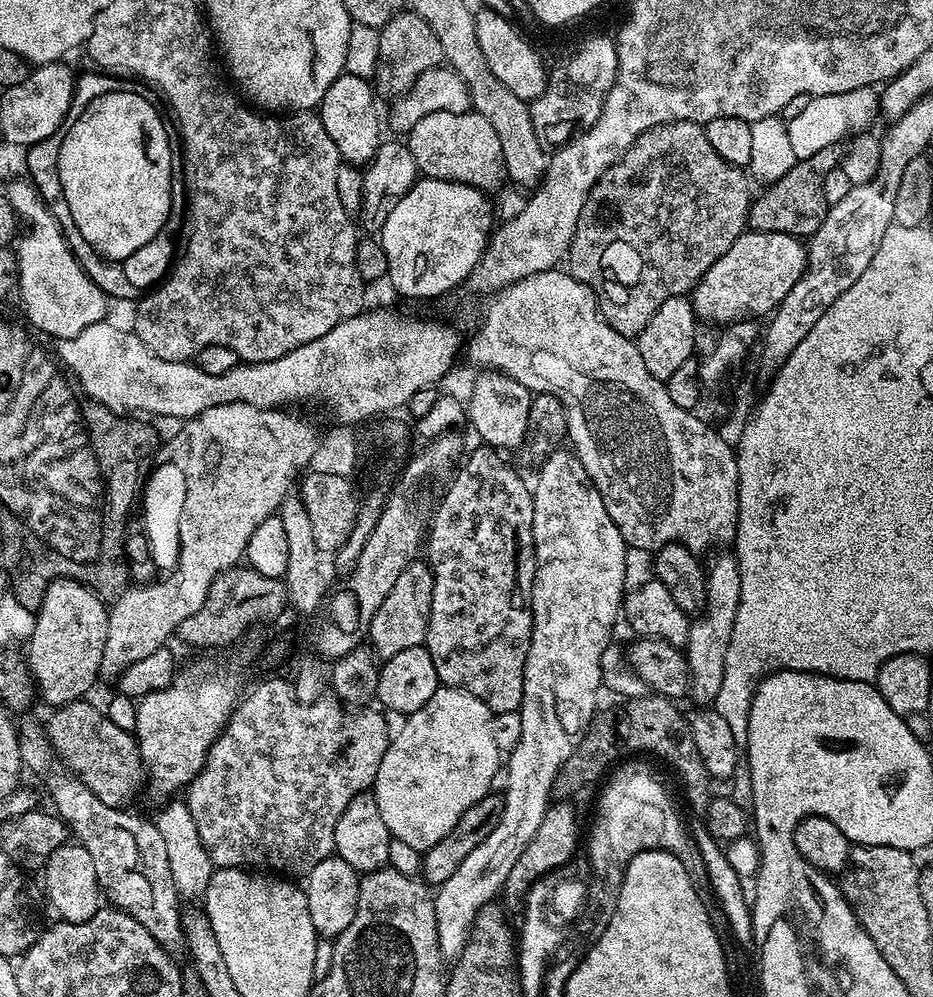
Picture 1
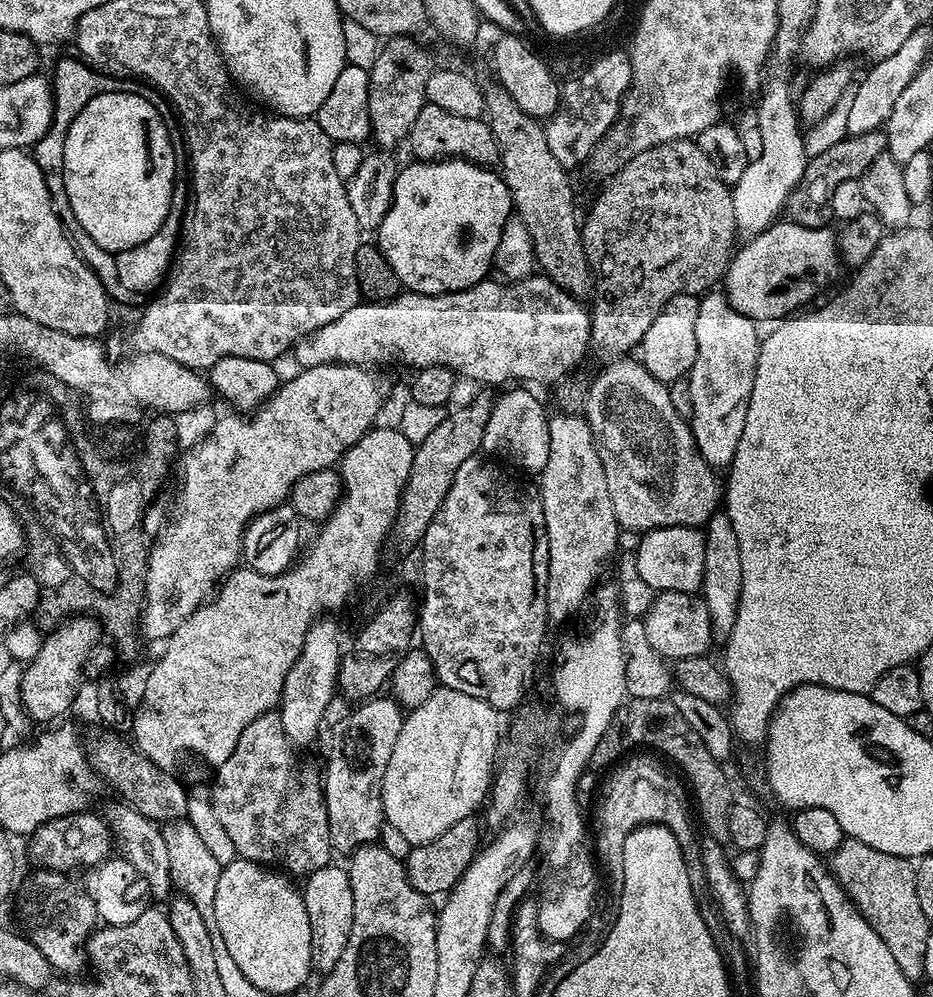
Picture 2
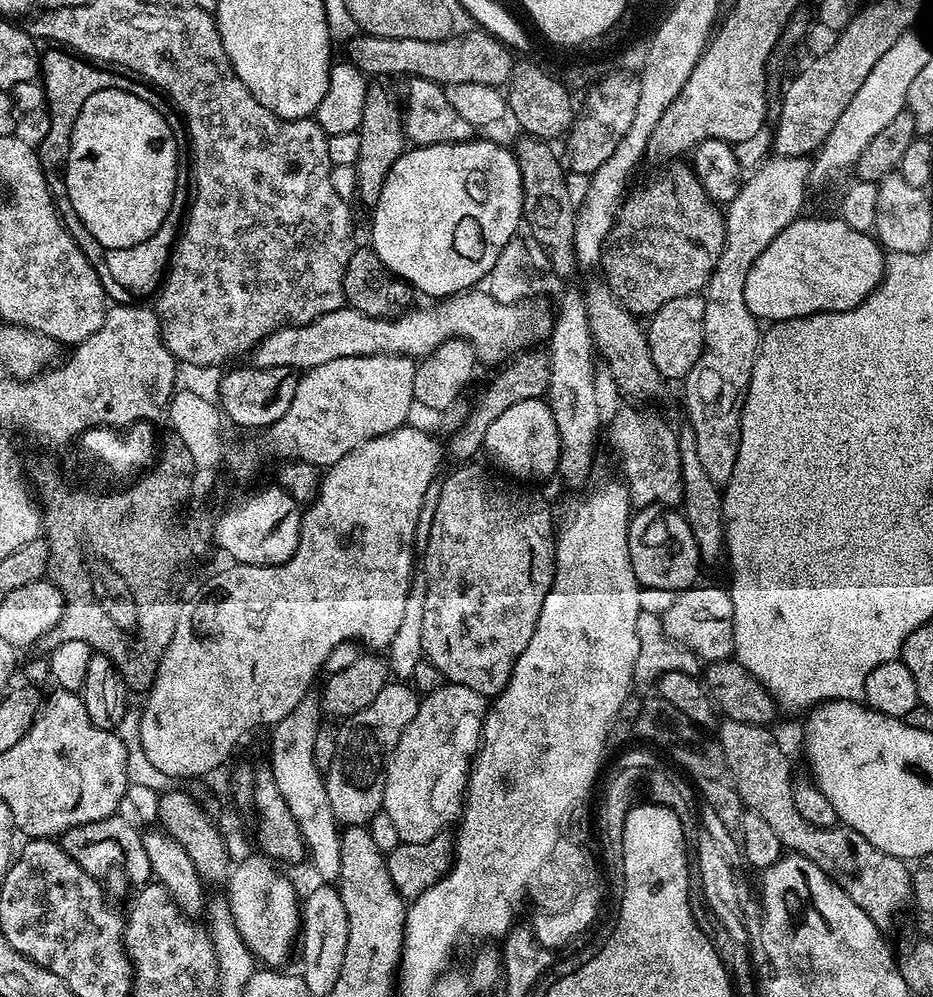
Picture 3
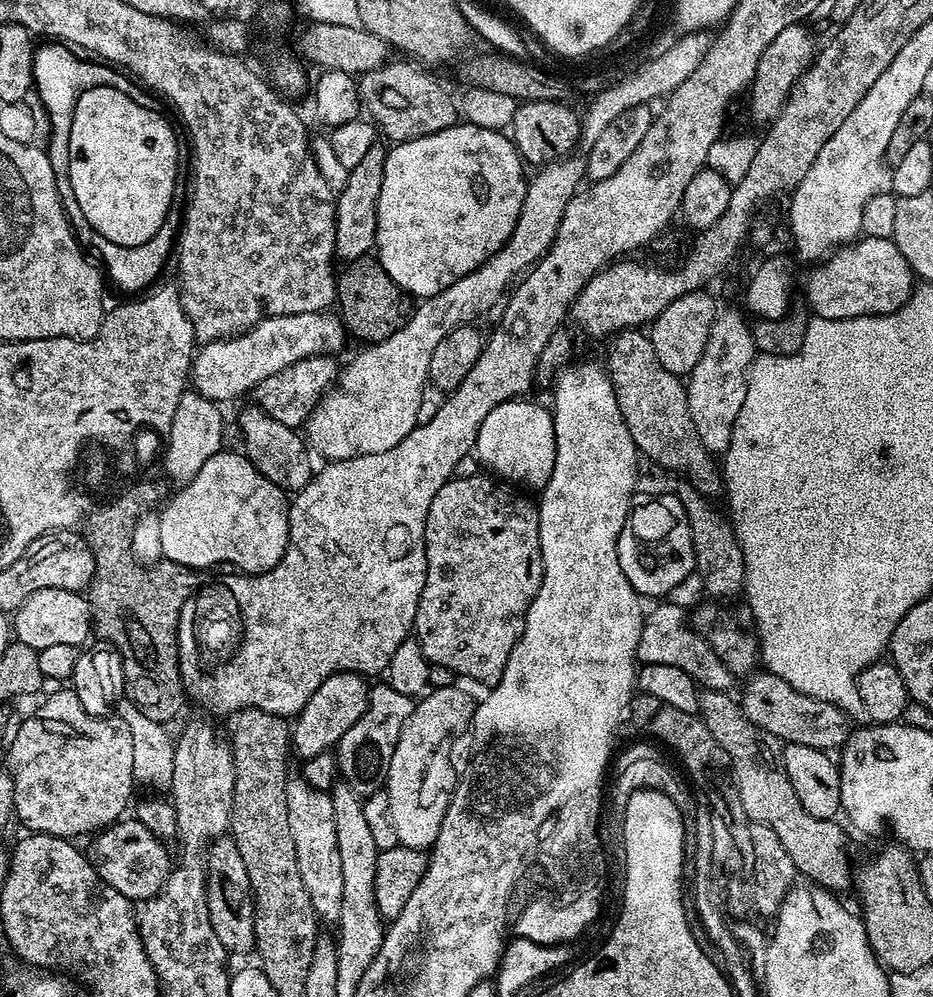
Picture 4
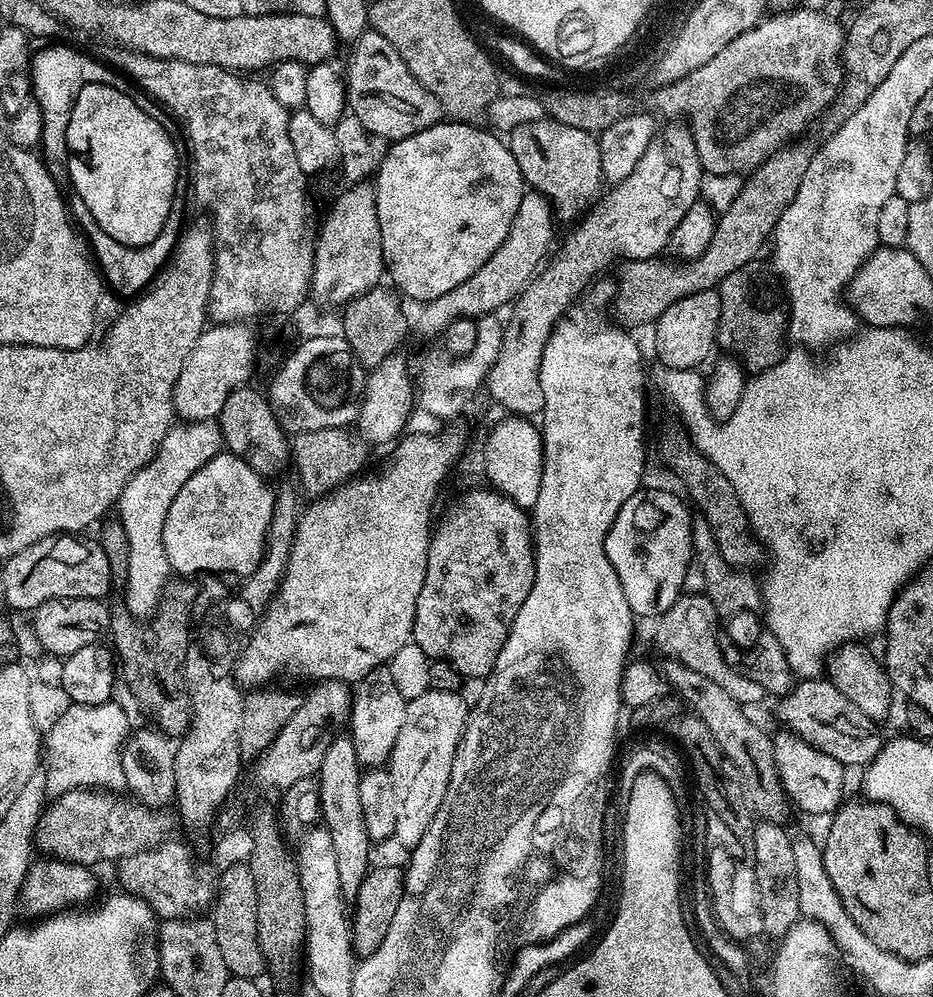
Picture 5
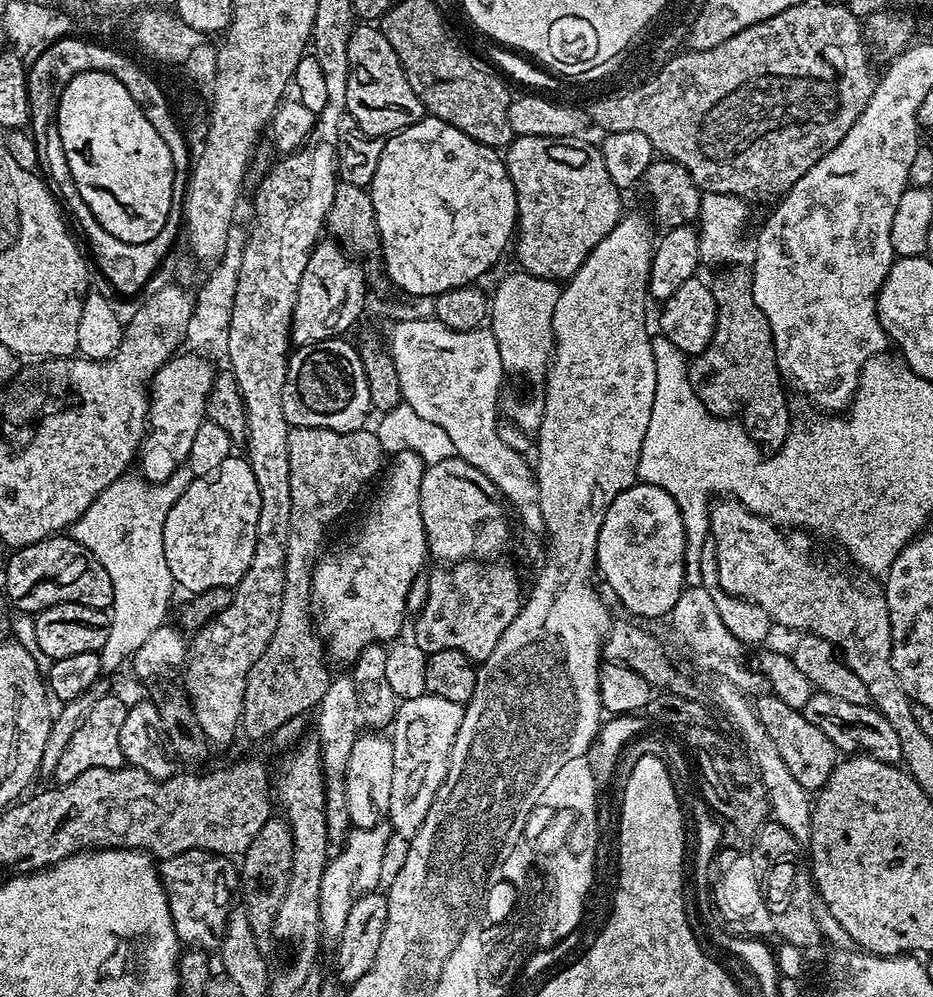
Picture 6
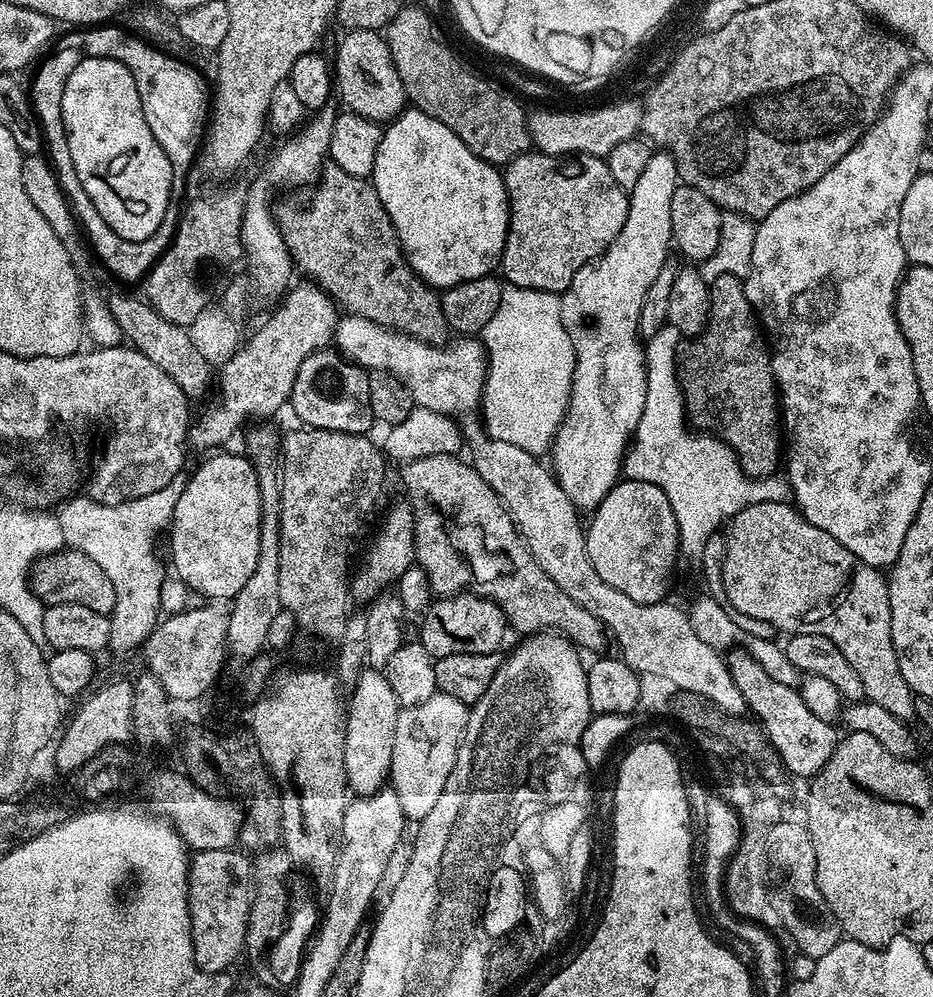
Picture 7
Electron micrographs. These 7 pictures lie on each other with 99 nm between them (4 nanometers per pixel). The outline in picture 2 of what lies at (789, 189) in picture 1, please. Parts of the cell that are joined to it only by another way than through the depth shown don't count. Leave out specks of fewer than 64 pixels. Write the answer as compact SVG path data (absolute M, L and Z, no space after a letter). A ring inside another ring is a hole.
M883 131L863 132L857 136L848 134L844 139L835 142L834 146L822 154L811 157L805 166L796 188L783 208L783 215L792 224L807 228L827 228L833 223L832 199L834 190L838 190L841 182L859 180L860 175L872 165L874 158L885 155L888 146L887 135Z

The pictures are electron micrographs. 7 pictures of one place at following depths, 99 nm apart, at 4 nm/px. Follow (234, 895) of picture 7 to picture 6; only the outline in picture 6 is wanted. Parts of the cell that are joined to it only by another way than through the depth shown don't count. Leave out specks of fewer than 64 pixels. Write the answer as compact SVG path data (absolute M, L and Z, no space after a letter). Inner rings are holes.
M199 848L198 850L186 850L182 854L174 854L168 860L160 860L158 864L158 871L160 873L160 881L164 883L164 888L168 892L168 905L172 911L172 921L174 922L174 930L176 931L177 938L180 939L181 945L199 948L201 950L216 950L219 949L220 943L223 940L223 932L226 930L228 915L233 910L234 901L232 901L232 883L238 880L238 872L234 867L232 869L233 861L226 856L220 856L216 852L207 852Z

